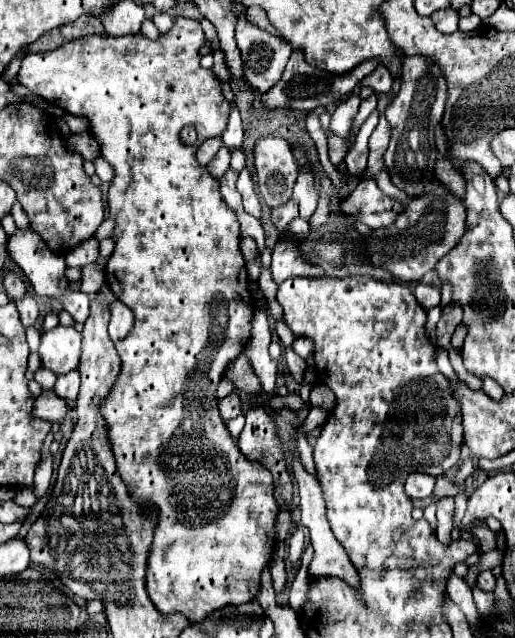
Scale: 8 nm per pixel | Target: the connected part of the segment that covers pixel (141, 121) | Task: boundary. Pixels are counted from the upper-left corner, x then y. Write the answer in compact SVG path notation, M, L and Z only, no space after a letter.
M177 16L173 22L173 28L163 34L159 40L147 40L141 34L133 36L85 36L85 38L75 38L67 42L65 46L53 51L37 53L30 52L22 60L19 70L19 82L27 86L29 90L37 92L43 96L43 100L67 110L73 116L85 116L91 120L91 132L101 144L101 156L115 168L115 178L109 188L109 214L117 218L117 226L113 230L115 238L115 250L105 266L105 278L115 294L117 300L121 300L133 314L135 314L135 324L131 332L127 334L125 340L117 342L115 348L121 356L123 368L113 384L113 390L109 392L109 398L101 404L101 414L105 414L107 426L109 426L109 440L113 446L113 454L117 458L117 468L119 476L125 478L125 486L135 502L151 502L157 506L157 528L155 528L155 538L151 544L151 554L147 562L147 574L145 574L145 588L155 604L155 608L161 614L175 614L181 612L189 622L201 622L207 614L229 606L229 604L245 604L257 598L259 586L261 586L261 572L263 568L271 562L275 546L277 546L277 534L275 534L275 520L279 514L279 506L273 498L273 478L269 470L265 470L259 462L245 458L241 450L237 450L237 442L231 438L219 408L217 408L217 386L227 370L229 364L235 362L235 358L245 350L249 336L251 336L251 318L255 312L255 304L249 294L249 284L247 284L247 270L245 270L245 260L239 250L239 220L235 212L223 202L219 194L219 182L209 176L207 168L197 164L195 152L197 146L185 146L179 138L179 132L183 126L193 126L197 130L197 138L207 140L221 136L225 130L227 116L231 112L231 104L225 100L221 84L215 80L215 76L209 70L203 70L199 60L199 48L205 44L205 34L201 30L201 24L197 20L189 20L183 16Z

